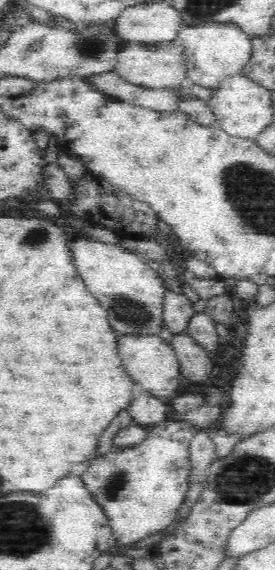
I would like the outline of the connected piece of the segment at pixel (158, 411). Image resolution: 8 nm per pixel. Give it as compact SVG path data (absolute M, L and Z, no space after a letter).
M142 390L137 391L128 408L127 414L129 414L132 424L135 423L135 425L143 428L164 422L170 409L168 402L153 398Z

